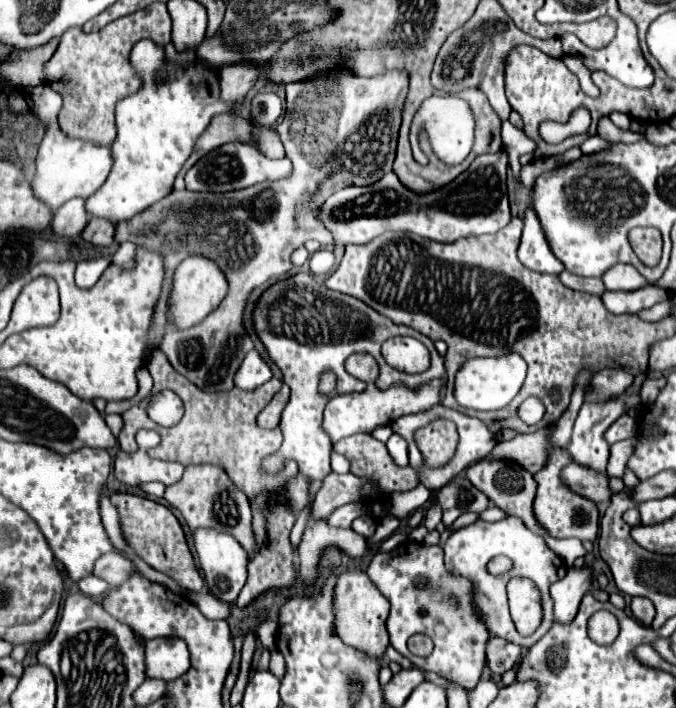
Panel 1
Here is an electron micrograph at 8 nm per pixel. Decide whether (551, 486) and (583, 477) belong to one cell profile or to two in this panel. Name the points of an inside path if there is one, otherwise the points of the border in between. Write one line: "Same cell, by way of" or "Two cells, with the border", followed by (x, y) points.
Two cells, with the border (572, 463), (563, 468), (560, 475), (561, 480), (569, 490), (585, 497), (587, 500), (594, 501), (597, 505)

